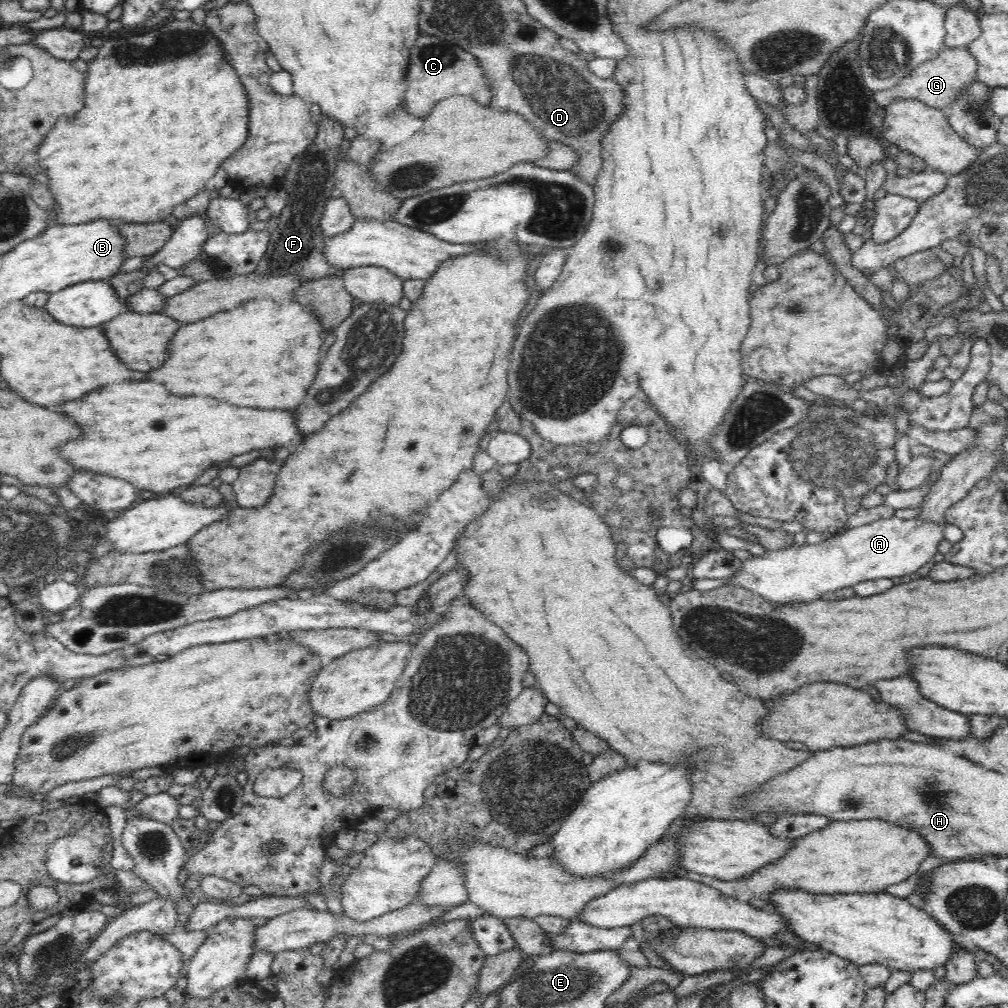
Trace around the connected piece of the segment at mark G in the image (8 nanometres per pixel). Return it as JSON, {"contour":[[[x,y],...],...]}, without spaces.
{"contour":[[[967,47],[944,48],[932,60],[926,61],[910,71],[896,86],[888,90],[874,92],[874,100],[880,108],[886,108],[894,100],[905,98],[906,100],[919,100],[926,106],[944,110],[958,96],[960,91],[965,90],[966,85],[977,80],[977,68],[977,60],[968,52]]]}

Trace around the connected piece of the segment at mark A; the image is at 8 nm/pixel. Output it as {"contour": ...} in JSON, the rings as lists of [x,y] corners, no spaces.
{"contour":[[[894,516],[892,518],[876,520],[870,524],[846,530],[841,535],[834,535],[833,537],[827,538],[825,541],[817,542],[816,544],[804,543],[799,546],[794,542],[783,549],[768,549],[766,553],[761,556],[753,556],[750,559],[743,560],[742,567],[729,577],[730,582],[726,580],[726,585],[741,586],[742,588],[753,592],[753,594],[762,596],[762,598],[766,598],[766,600],[774,600],[774,602],[810,602],[812,600],[818,600],[818,598],[821,598],[826,592],[838,590],[840,588],[853,587],[859,582],[876,579],[891,579],[895,576],[910,575],[912,572],[916,572],[919,568],[922,568],[926,562],[932,560],[933,556],[938,552],[940,541],[945,539],[944,533],[942,533],[945,525],[946,523],[936,524],[933,520],[922,520],[916,517],[904,520]]]}

